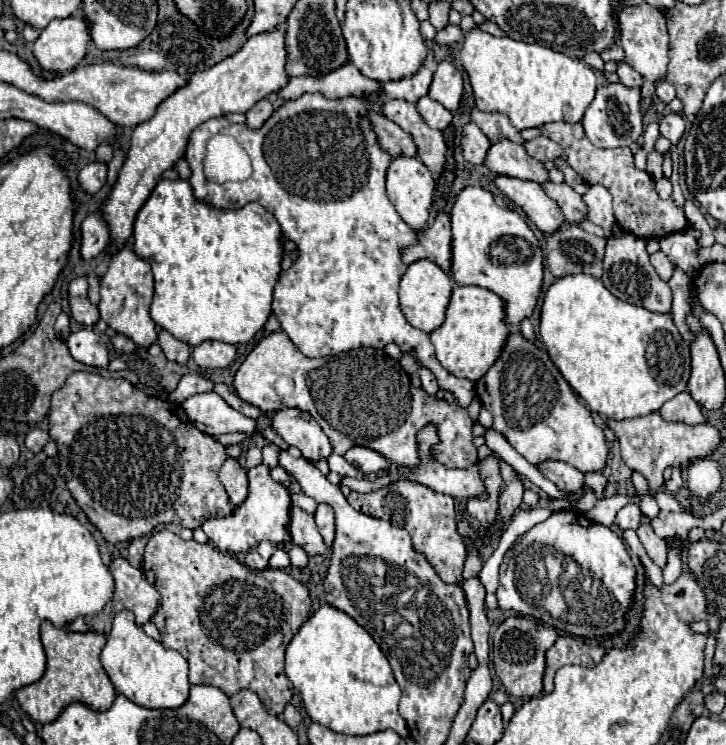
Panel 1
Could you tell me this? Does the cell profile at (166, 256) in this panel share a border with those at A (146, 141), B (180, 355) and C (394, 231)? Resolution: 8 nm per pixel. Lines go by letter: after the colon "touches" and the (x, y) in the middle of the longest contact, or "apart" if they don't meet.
A: touches (141, 207)
B: touches (176, 337)
C: touches (238, 209)

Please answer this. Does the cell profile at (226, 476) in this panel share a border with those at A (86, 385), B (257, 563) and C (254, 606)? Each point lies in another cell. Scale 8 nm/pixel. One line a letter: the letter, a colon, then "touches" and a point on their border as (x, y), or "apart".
A: touches (223, 485)
B: apart
C: apart

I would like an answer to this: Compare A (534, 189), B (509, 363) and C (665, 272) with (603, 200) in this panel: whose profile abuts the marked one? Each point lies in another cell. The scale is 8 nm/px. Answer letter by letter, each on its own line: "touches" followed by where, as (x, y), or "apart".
A: apart
B: apart
C: apart

